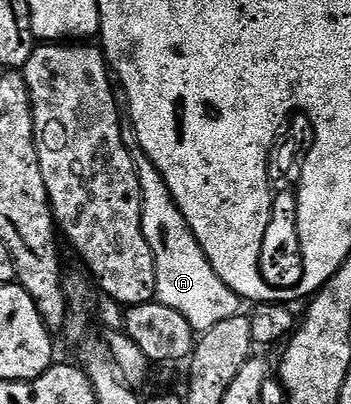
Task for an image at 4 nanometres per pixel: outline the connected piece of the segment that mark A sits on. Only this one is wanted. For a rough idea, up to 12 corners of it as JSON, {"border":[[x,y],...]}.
{"border":[[131,125],[155,302],[193,332],[241,314]]}

